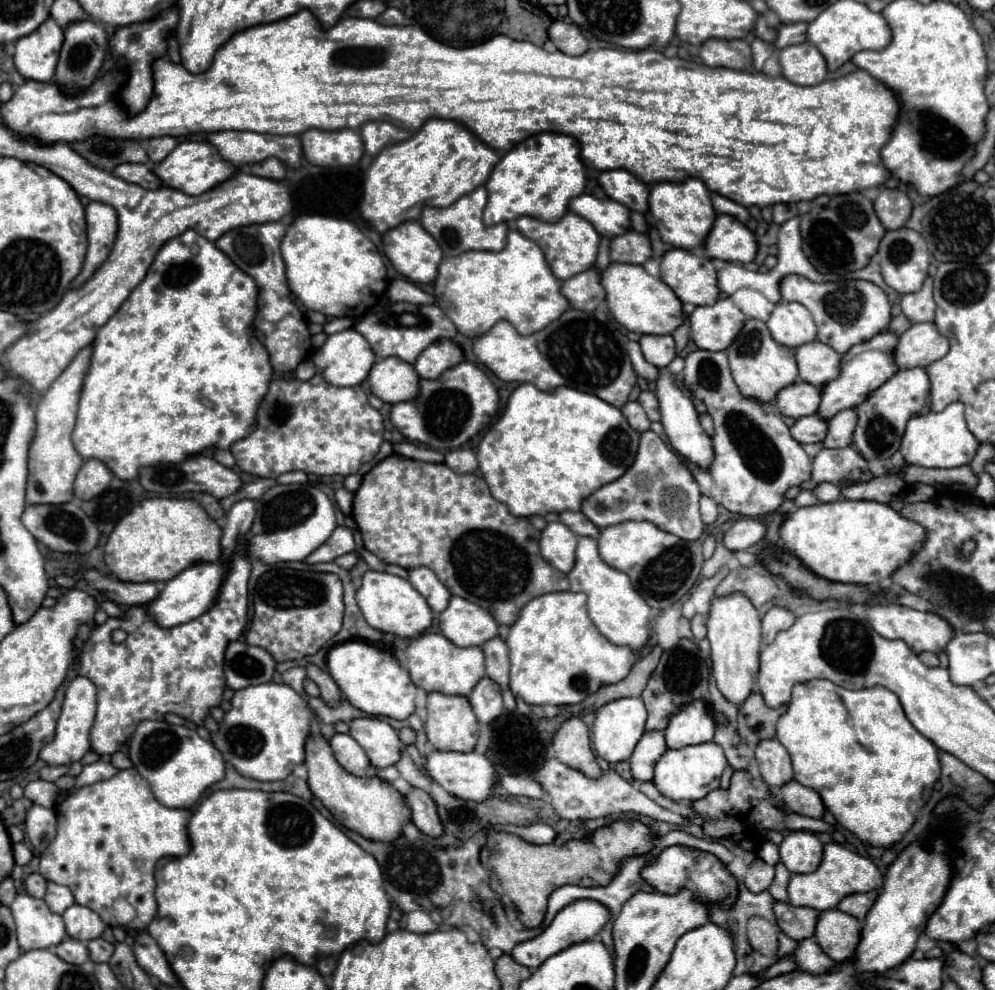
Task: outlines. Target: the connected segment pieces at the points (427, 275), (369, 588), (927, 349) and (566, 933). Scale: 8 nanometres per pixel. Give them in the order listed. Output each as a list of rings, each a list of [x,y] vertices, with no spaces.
[[[417,221],[399,225],[383,235],[383,251],[391,265],[409,281],[429,285],[443,261],[441,247]]]
[[[367,571],[363,575],[361,587],[359,587],[355,597],[357,597],[357,603],[361,607],[365,621],[381,633],[391,633],[391,635],[397,635],[397,637],[413,639],[413,637],[419,637],[421,633],[425,633],[431,627],[433,611],[427,605],[425,597],[421,597],[421,593],[417,593],[407,579],[401,579],[397,575]]]
[[[915,323],[901,337],[895,347],[895,363],[899,369],[927,367],[949,353],[949,339],[939,333],[935,323]]]
[[[581,899],[581,901],[575,901],[571,905],[567,905],[565,909],[561,909],[557,913],[557,917],[553,919],[553,923],[535,939],[529,939],[529,941],[523,941],[519,945],[513,947],[511,951],[511,957],[519,963],[519,965],[525,965],[529,969],[537,969],[545,959],[549,959],[553,953],[559,953],[561,949],[567,949],[569,945],[575,945],[575,943],[581,943],[581,941],[589,941],[593,939],[601,927],[609,921],[611,913],[597,901],[591,901],[591,899]]]

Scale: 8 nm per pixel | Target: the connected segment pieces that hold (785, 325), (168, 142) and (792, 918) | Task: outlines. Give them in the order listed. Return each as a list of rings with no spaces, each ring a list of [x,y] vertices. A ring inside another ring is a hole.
[[[779,301],[767,321],[767,327],[779,345],[791,349],[797,349],[817,339],[815,321],[801,303]]]
[[[157,137],[157,139],[149,139],[149,149],[147,149],[149,161],[151,161],[153,165],[161,163],[175,147],[177,147],[177,139],[175,139],[175,137]]]
[[[775,903],[775,917],[781,931],[795,941],[803,941],[815,935],[819,911],[809,907],[793,907],[791,903]]]

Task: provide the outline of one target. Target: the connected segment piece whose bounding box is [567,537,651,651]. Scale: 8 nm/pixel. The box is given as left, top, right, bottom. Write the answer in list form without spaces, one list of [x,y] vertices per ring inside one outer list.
[[[581,537],[577,545],[577,561],[573,571],[567,575],[571,583],[571,591],[581,591],[587,595],[587,609],[589,617],[593,619],[595,627],[615,645],[631,647],[633,651],[641,651],[651,633],[649,633],[649,617],[651,607],[647,601],[633,589],[631,579],[619,571],[609,567],[597,551],[597,541],[591,537]]]

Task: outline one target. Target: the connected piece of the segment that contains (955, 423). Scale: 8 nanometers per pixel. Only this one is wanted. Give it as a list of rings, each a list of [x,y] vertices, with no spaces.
[[[957,401],[941,413],[929,411],[927,415],[911,417],[909,423],[907,423],[899,451],[905,459],[905,463],[909,463],[909,465],[951,469],[951,467],[967,465],[973,459],[977,447],[979,447],[979,443],[973,437],[973,433],[969,433],[965,417],[963,417],[963,405]]]

